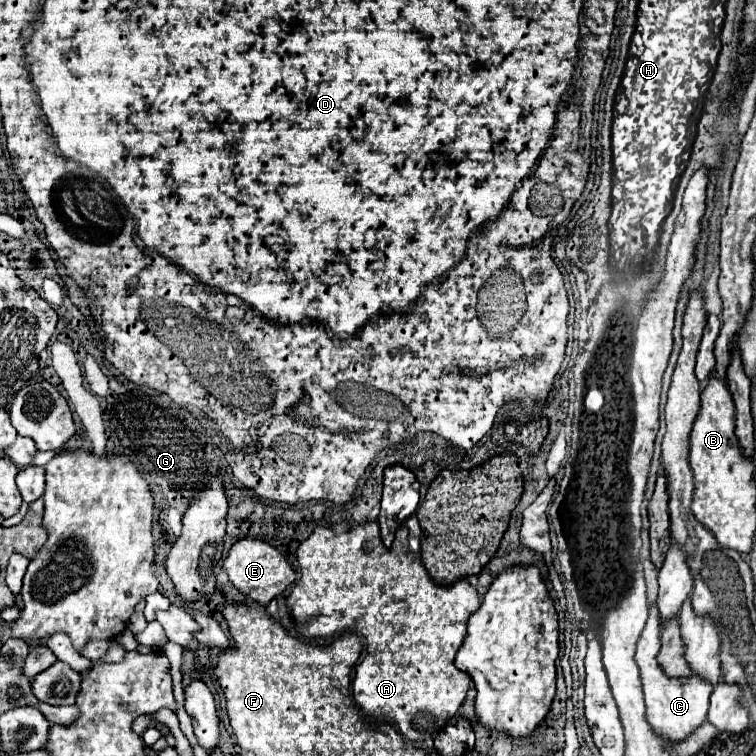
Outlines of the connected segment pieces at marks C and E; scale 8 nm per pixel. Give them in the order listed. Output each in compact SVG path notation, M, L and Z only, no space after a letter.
M649 605L649 619L637 641L635 663L639 667L641 681L643 681L647 721L649 721L651 729L657 735L667 737L669 741L681 741L707 719L705 713L709 709L709 695L713 691L713 685L709 685L709 681L705 681L703 677L697 677L695 673L691 673L689 677L681 677L681 679L673 679L673 677L665 675L665 671L661 669L661 665L657 661L657 653L661 649L661 627L663 625L661 625L657 607Z
M253 537L241 539L231 547L227 559L223 561L223 569L227 571L231 583L243 595L251 597L259 605L269 605L269 601L273 597L281 595L287 589L287 585L291 585L295 581L295 569L289 563L289 559L283 553L279 553L277 547L273 547L265 541L253 539Z

